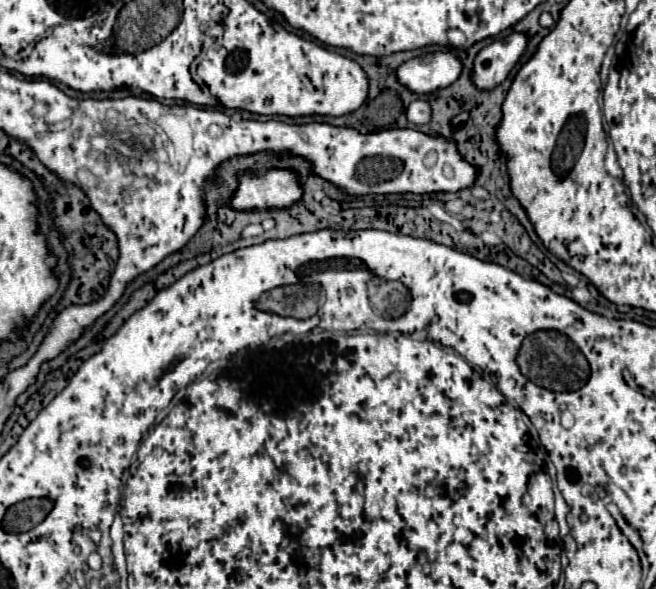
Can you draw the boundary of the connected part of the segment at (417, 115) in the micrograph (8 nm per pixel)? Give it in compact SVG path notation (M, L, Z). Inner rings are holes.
M417 99L406 107L406 119L414 125L428 123L430 115L432 115L432 111L430 111L430 105L426 103L426 100Z

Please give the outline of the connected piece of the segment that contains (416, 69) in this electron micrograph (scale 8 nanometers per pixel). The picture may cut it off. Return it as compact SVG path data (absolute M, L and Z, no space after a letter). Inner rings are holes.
M436 51L402 63L398 67L398 81L412 93L424 95L452 85L460 73L462 65L450 51Z

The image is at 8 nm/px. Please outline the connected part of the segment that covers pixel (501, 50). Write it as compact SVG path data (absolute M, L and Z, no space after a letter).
M512 33L480 49L472 67L474 85L478 85L478 89L494 89L500 85L522 57L526 43L528 37L524 33Z

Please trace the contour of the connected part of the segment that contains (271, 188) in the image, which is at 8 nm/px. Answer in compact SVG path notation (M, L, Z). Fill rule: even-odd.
M276 169L276 171L268 171L266 175L254 175L254 173L240 173L240 185L238 191L234 193L234 197L230 199L230 205L238 211L246 211L246 209L264 209L264 207L288 207L292 203L296 203L302 197L302 187L298 183L298 175L286 169Z

